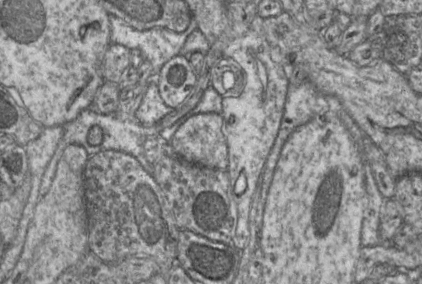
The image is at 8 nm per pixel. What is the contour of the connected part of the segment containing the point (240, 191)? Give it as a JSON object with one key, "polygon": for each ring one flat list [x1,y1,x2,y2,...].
{"polygon":[[251,28,243,37,232,41,223,52,243,71,245,86,238,97,222,96,223,133,228,149,229,195,236,204,237,224,233,244,243,250,250,237,249,213,253,195,267,157,277,137,287,96,289,79,277,50]]}

